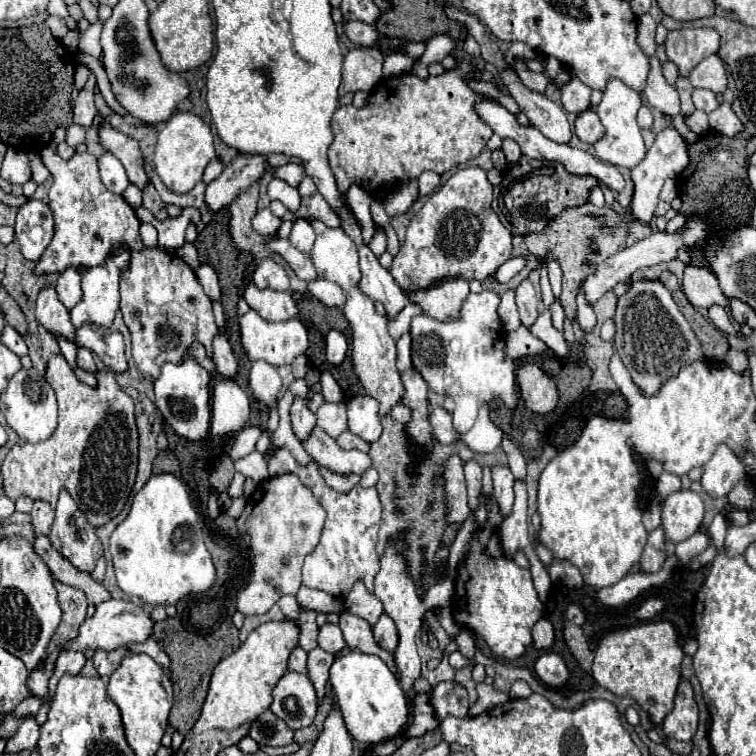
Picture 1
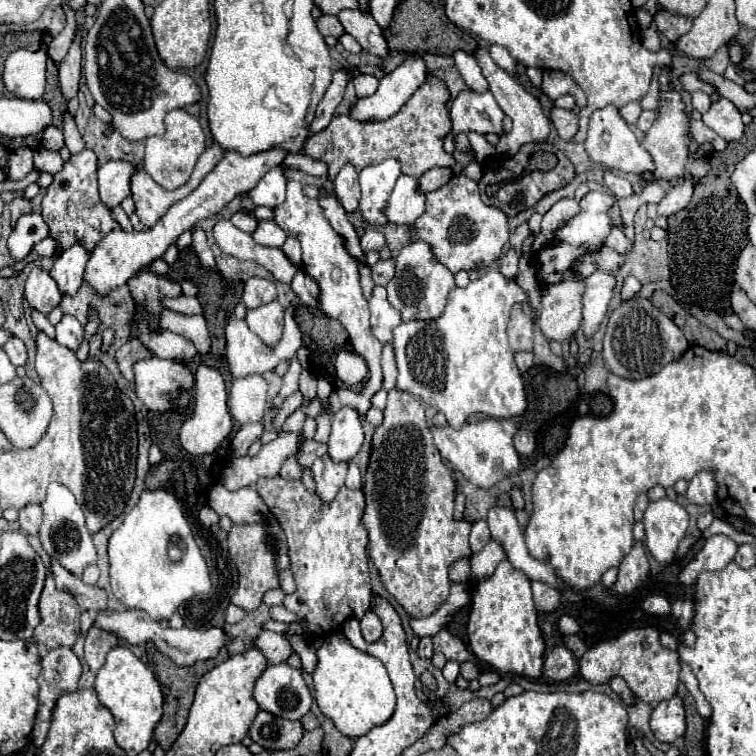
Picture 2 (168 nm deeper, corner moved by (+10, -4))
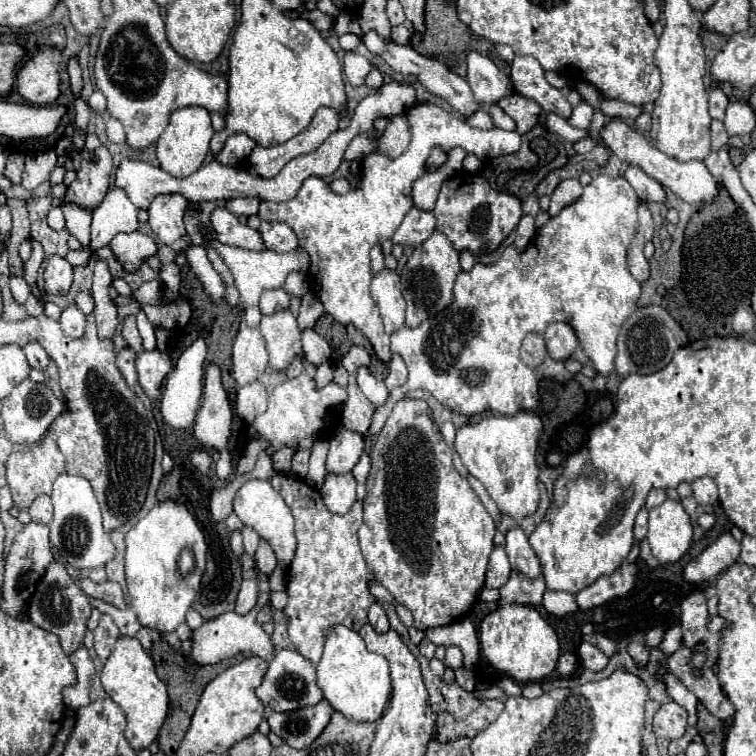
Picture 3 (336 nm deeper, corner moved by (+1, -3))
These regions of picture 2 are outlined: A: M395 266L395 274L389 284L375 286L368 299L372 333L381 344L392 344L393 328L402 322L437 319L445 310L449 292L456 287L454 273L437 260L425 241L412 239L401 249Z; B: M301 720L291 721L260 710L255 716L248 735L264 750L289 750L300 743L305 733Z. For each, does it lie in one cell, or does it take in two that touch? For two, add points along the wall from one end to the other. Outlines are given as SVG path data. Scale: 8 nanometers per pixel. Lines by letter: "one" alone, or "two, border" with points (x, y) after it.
A: two, border (386, 286), (388, 302), (399, 313), (402, 321)
B: one

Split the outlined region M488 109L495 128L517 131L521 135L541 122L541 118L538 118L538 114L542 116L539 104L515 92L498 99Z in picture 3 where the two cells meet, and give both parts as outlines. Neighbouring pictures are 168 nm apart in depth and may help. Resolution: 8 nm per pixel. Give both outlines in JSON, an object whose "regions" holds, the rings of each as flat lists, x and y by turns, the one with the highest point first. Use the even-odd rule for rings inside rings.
{"regions":[[[513,92,509,96,498,99,495,105,498,105,503,112,516,121,518,134,526,134,537,123,541,122,541,118,538,118,538,114,542,116,539,104,534,102,534,100,525,98,522,94]],[[490,105,489,115,494,121,494,127,507,131,516,131,516,121,513,120,508,114,502,111,498,105]]]}

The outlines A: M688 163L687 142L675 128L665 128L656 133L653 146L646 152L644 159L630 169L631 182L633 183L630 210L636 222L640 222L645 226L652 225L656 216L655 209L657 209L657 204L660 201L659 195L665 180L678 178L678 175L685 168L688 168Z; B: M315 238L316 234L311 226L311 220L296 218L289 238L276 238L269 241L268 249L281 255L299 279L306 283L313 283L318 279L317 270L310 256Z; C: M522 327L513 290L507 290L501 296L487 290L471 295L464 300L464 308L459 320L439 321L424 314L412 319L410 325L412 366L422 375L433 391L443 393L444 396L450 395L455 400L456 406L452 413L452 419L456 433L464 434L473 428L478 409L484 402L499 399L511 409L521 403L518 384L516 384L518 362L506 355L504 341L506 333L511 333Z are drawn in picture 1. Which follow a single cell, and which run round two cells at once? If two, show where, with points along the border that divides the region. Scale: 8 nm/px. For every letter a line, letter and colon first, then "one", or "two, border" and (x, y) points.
A: one
B: two, border (287, 240), (302, 252), (309, 254)
C: two, border (500, 296), (497, 316), (502, 328), (506, 332)

